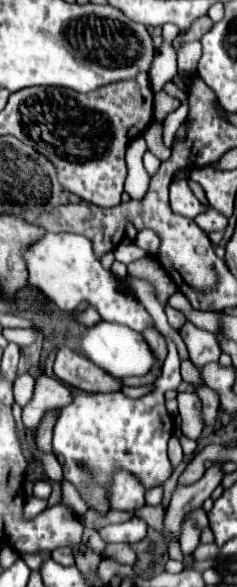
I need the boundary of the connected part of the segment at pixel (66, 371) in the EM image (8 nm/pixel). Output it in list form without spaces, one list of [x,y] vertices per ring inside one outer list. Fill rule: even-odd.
[[[61,347],[57,351],[53,371],[63,383],[87,393],[111,393],[123,387],[117,377],[101,371],[97,365],[83,359],[81,355],[75,355],[75,351],[67,347]]]

